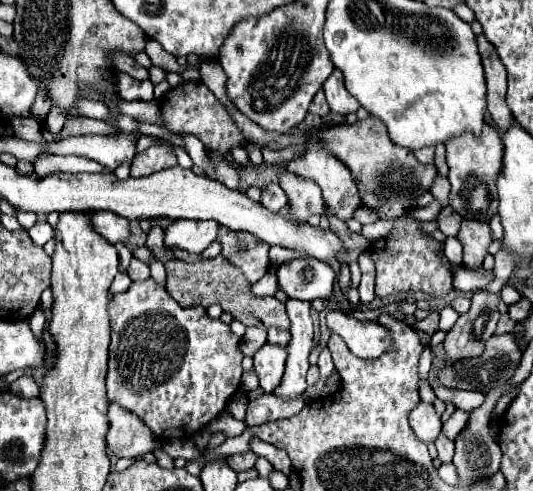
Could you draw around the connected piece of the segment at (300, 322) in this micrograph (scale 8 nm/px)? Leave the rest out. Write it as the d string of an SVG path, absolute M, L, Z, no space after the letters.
M288 299L286 311L292 321L290 333L292 339L288 343L288 359L286 371L280 387L274 395L278 397L296 397L306 391L306 371L308 371L308 355L314 347L312 343L312 319L310 319L310 303L300 299Z

